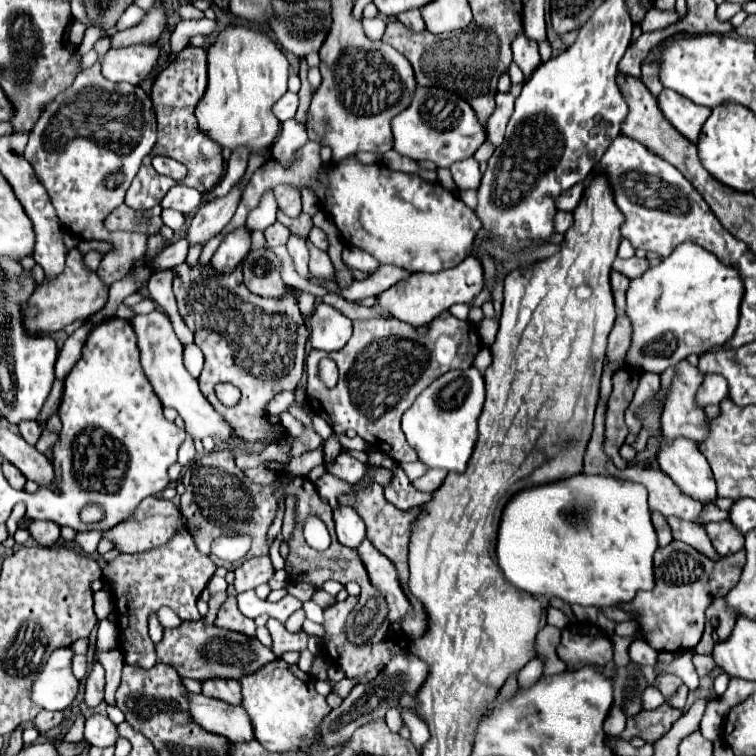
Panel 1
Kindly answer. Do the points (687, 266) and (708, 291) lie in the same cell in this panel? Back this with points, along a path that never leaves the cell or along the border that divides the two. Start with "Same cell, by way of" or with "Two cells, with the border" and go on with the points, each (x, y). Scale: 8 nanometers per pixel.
Same cell, by way of (694, 280)

